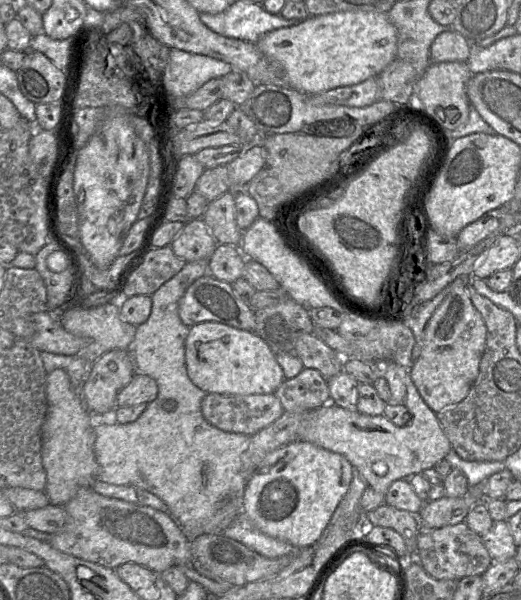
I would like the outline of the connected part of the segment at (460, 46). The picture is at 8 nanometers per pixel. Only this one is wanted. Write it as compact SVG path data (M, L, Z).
M452 28L440 33L430 47L431 63L467 62L470 41Z

